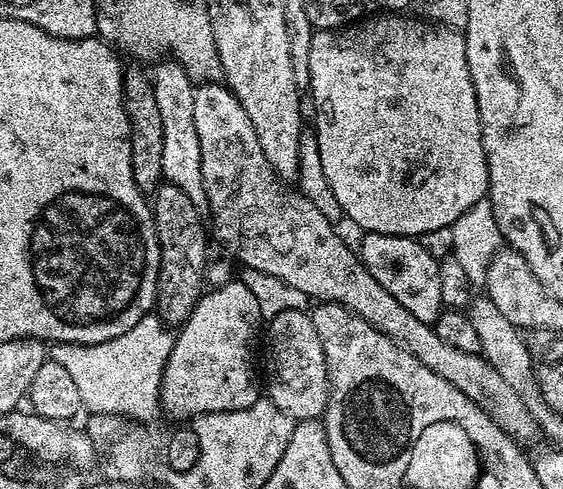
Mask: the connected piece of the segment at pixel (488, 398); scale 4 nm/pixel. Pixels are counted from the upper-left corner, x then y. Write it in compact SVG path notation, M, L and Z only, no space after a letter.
M208 85L197 90L196 124L202 149L202 175L208 197L207 210L212 211L213 217L216 218L214 239L215 242L217 239L221 243L235 262L238 260L245 268L260 270L270 277L286 282L287 285L308 295L309 300L342 304L353 315L362 317L371 327L390 337L395 343L402 344L414 357L418 357L422 365L426 365L426 369L450 381L450 385L454 385L454 389L462 392L467 399L473 399L513 439L528 445L532 438L537 437L538 428L534 417L530 415L530 409L522 405L522 397L518 397L518 393L510 389L502 373L498 373L498 369L494 369L494 365L490 365L483 354L462 353L462 349L446 345L446 341L438 337L435 326L418 321L418 317L414 317L414 313L410 313L406 305L390 297L390 293L386 293L386 289L382 289L382 285L374 281L372 274L360 262L359 254L353 248L351 251L340 240L339 233L332 228L333 220L324 215L318 205L314 205L303 193L287 191L284 188L287 186L276 176L275 169L266 159L266 153L262 151L262 141L258 141L258 133L250 117L246 117L246 109L242 109L233 91L224 85Z

